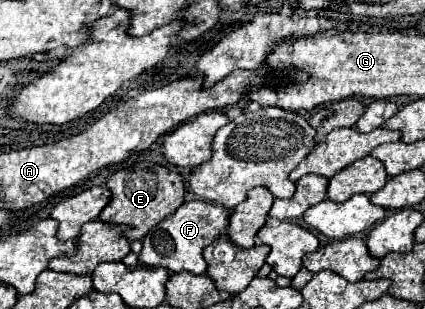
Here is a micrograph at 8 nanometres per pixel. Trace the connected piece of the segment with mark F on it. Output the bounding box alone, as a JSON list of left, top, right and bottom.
[138,201,228,275]

